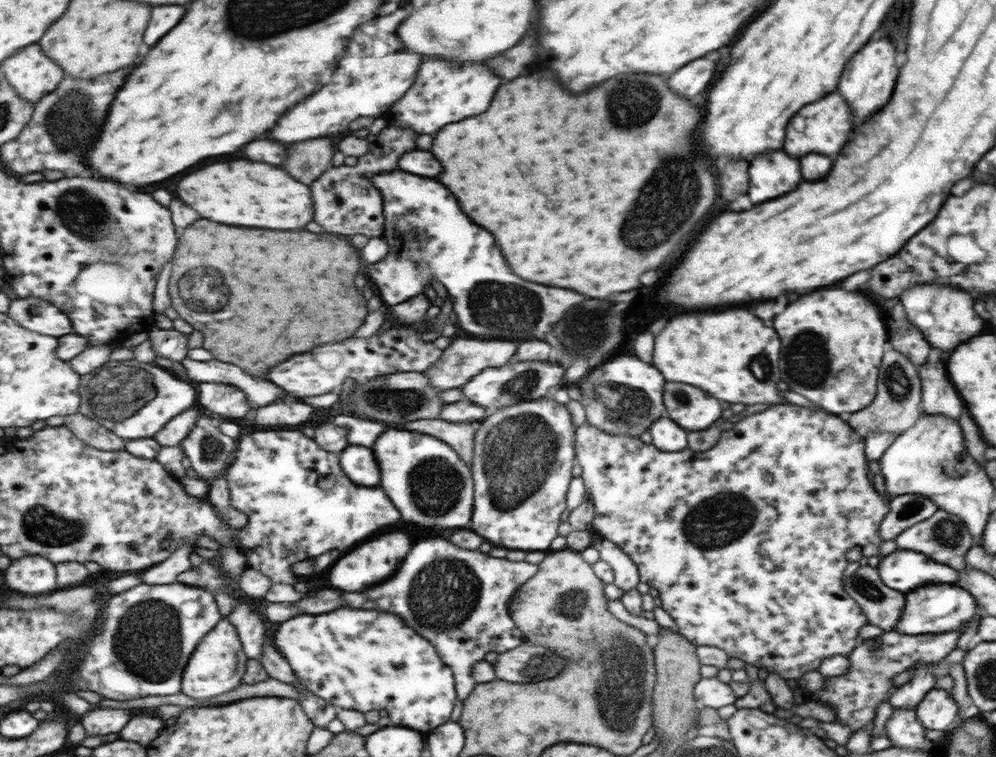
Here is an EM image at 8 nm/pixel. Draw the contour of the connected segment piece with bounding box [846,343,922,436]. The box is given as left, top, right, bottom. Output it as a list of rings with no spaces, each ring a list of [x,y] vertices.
[[[887,343],[882,352],[881,368],[878,370],[877,394],[869,406],[862,408],[861,411],[847,414],[847,424],[850,424],[859,436],[865,436],[872,430],[899,434],[917,422],[919,400],[922,400],[922,392],[919,392],[919,378],[915,366],[906,356],[903,356],[903,353]]]

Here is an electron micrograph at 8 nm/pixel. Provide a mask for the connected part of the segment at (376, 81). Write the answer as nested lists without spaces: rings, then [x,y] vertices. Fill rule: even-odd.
[[[399,10],[367,24],[367,28],[363,28],[363,32],[355,36],[357,50],[355,44],[351,44],[351,52],[347,52],[347,56],[343,58],[339,76],[335,76],[335,84],[321,88],[313,98],[309,96],[307,100],[291,108],[291,112],[283,116],[283,122],[279,120],[279,128],[275,128],[269,138],[281,142],[301,142],[309,138],[337,134],[361,116],[383,116],[383,112],[387,112],[414,86],[419,68],[424,63],[423,56],[409,52],[397,36],[397,28],[407,16],[407,10]]]

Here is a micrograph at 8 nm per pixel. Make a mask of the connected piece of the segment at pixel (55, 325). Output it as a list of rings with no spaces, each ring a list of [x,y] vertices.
[[[41,297],[15,298],[8,315],[20,325],[44,335],[62,337],[74,332],[74,322],[57,305]]]

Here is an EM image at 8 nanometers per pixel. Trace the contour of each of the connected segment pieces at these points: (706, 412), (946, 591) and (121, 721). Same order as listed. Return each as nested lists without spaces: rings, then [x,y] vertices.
[[[665,382],[662,403],[667,417],[684,431],[705,430],[721,416],[719,402],[689,384]]]
[[[935,584],[919,588],[919,592],[909,592],[907,594],[907,608],[903,608],[903,614],[899,616],[894,630],[902,632],[908,636],[926,635],[949,632],[955,630],[963,632],[971,617],[975,616],[975,600],[969,596],[970,592],[965,592],[957,586],[951,584]]]
[[[101,708],[101,710],[91,710],[83,716],[83,724],[87,728],[89,736],[97,736],[97,734],[113,734],[113,732],[121,732],[127,722],[131,720],[131,710],[109,710],[109,708]]]

